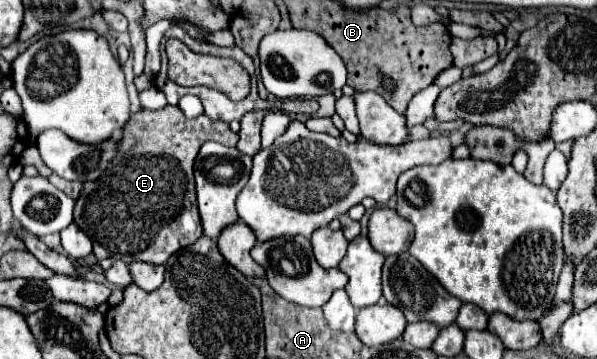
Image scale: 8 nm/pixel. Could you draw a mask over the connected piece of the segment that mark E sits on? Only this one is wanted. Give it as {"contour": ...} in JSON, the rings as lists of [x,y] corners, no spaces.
{"contour":[[[164,106],[160,110],[140,108],[130,116],[128,126],[124,126],[124,136],[118,142],[120,152],[110,162],[108,170],[94,182],[84,182],[82,194],[76,200],[74,222],[90,236],[94,242],[94,254],[98,260],[114,258],[126,264],[134,260],[164,264],[174,252],[184,246],[194,244],[202,234],[202,222],[196,210],[196,190],[194,190],[194,158],[200,146],[208,140],[222,142],[224,146],[236,146],[238,134],[230,130],[226,122],[210,120],[200,114],[198,118],[186,118],[178,106]]]}

